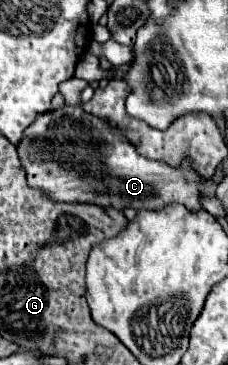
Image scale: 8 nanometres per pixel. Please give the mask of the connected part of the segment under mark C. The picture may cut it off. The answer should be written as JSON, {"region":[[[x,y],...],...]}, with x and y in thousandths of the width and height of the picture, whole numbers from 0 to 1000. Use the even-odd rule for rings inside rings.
{"region":[[[276,288],[241,304],[197,304],[154,321],[154,332],[101,359],[101,381],[75,392],[83,441],[110,463],[118,507],[171,518],[224,551],[268,556],[399,556],[487,573],[583,567],[601,578],[654,573],[697,578],[750,556],[803,556],[829,578],[882,578],[882,512],[899,490],[838,458],[838,436],[803,430],[794,452],[741,452],[724,441],[671,441],[610,425],[601,397],[575,392],[548,359],[487,342],[469,326],[434,326],[346,288]]]}

